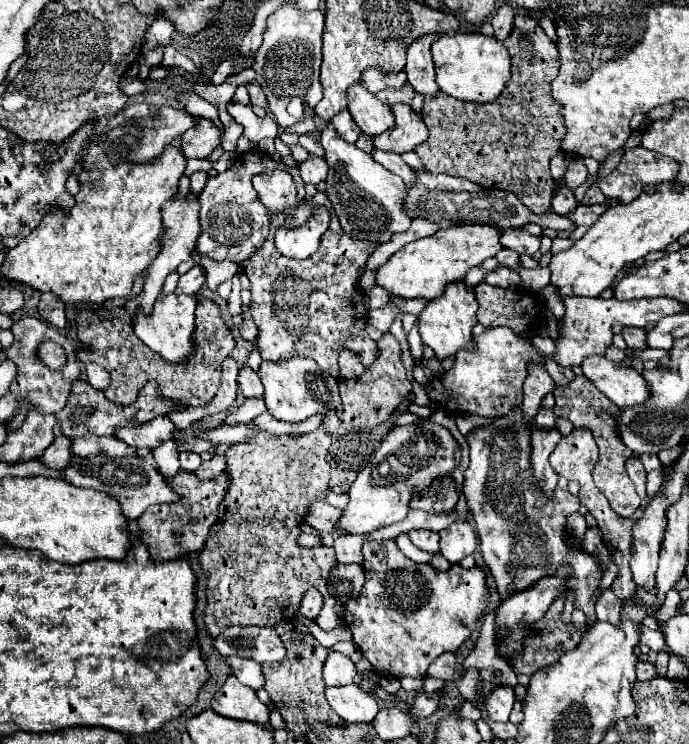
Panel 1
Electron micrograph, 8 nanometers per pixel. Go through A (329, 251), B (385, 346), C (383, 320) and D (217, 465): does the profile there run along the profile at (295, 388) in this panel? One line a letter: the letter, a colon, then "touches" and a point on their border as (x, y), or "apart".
A: touches (304, 357)
B: touches (339, 394)
C: apart
D: apart

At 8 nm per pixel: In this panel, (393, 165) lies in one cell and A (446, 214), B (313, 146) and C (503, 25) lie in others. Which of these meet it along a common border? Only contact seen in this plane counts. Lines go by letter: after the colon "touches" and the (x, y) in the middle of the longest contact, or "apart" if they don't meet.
A: touches (415, 177)
B: apart
C: apart

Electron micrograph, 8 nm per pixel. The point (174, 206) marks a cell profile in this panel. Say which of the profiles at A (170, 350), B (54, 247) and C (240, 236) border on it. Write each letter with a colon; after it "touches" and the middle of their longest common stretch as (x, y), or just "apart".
A: touches (149, 309)
B: touches (162, 230)
C: touches (198, 220)

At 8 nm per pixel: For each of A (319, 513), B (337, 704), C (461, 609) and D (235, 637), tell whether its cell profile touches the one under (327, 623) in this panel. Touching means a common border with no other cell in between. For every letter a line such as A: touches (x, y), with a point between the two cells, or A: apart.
A: touches (313, 501)
B: apart
C: touches (343, 614)
D: touches (244, 626)

